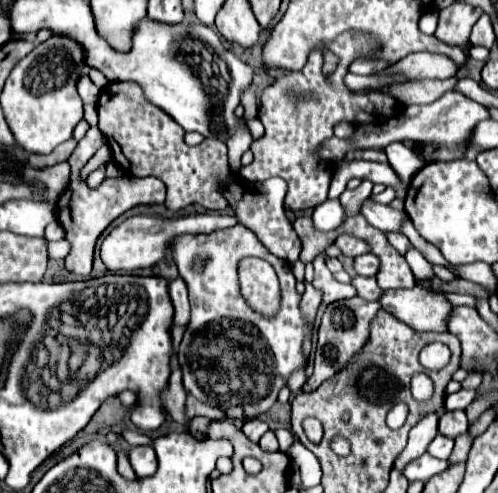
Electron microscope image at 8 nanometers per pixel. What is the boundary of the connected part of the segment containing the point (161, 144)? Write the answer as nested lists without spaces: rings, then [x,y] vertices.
[[[108,83],[106,89],[102,89],[100,99],[98,99],[98,119],[100,119],[100,131],[106,135],[108,145],[112,149],[112,157],[114,163],[118,163],[118,167],[134,177],[160,177],[168,189],[168,197],[166,197],[166,207],[170,211],[180,211],[188,205],[202,205],[206,209],[228,209],[228,201],[226,197],[220,193],[220,187],[226,185],[232,177],[232,171],[228,167],[228,149],[226,143],[218,141],[218,139],[204,139],[200,145],[196,147],[188,147],[184,143],[184,129],[162,109],[154,107],[154,103],[150,103],[144,97],[144,91],[138,83]]]

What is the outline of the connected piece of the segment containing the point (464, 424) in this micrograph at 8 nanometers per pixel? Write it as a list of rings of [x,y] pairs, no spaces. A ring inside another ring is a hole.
[[[444,411],[440,415],[440,423],[438,423],[438,431],[446,437],[456,439],[458,435],[468,431],[468,421],[466,421],[466,413],[464,411]]]

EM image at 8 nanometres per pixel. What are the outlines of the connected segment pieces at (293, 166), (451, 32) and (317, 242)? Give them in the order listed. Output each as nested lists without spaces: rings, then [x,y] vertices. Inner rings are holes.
[[[344,33],[338,37],[332,45],[330,51],[338,55],[338,71],[334,73],[334,79],[326,79],[322,73],[322,53],[316,51],[310,55],[306,67],[302,71],[292,71],[286,77],[278,79],[272,87],[268,87],[262,93],[262,105],[258,111],[258,119],[266,127],[266,133],[262,139],[252,143],[252,153],[254,161],[248,167],[240,169],[240,175],[246,181],[266,181],[270,177],[282,177],[288,183],[288,193],[286,193],[286,209],[300,211],[300,209],[314,209],[320,203],[328,199],[328,185],[332,179],[332,165],[328,161],[320,159],[314,155],[314,149],[318,143],[324,139],[332,137],[332,129],[336,123],[346,121],[346,123],[356,123],[356,125],[366,125],[368,121],[372,123],[382,123],[388,121],[398,113],[398,101],[386,93],[380,91],[370,91],[368,95],[354,95],[342,85],[344,75],[348,71],[348,65],[354,61],[354,55],[360,55],[364,51],[370,51],[376,47],[374,41],[370,41],[364,35],[356,33]],[[294,93],[314,93],[312,101],[298,101]]]
[[[454,1],[450,7],[440,11],[440,23],[434,35],[440,41],[448,45],[456,45],[464,53],[468,53],[470,29],[480,15],[482,15],[480,9],[474,9],[472,5],[462,5],[462,1]]]
[[[308,215],[298,217],[292,225],[294,225],[294,231],[298,233],[298,237],[302,241],[302,253],[300,253],[302,263],[310,263],[318,253],[322,253],[322,249],[326,249],[326,245],[330,243],[330,237],[334,237],[334,231],[318,233],[312,227],[312,221]]]

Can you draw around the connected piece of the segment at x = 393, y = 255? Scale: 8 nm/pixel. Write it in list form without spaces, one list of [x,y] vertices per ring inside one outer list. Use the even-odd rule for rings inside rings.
[[[362,215],[354,217],[354,221],[346,221],[346,229],[342,229],[342,233],[354,233],[356,237],[370,241],[372,253],[380,257],[380,271],[376,279],[384,291],[386,289],[408,289],[410,285],[416,283],[406,259],[386,241],[386,235],[374,229],[372,225],[368,225]]]

